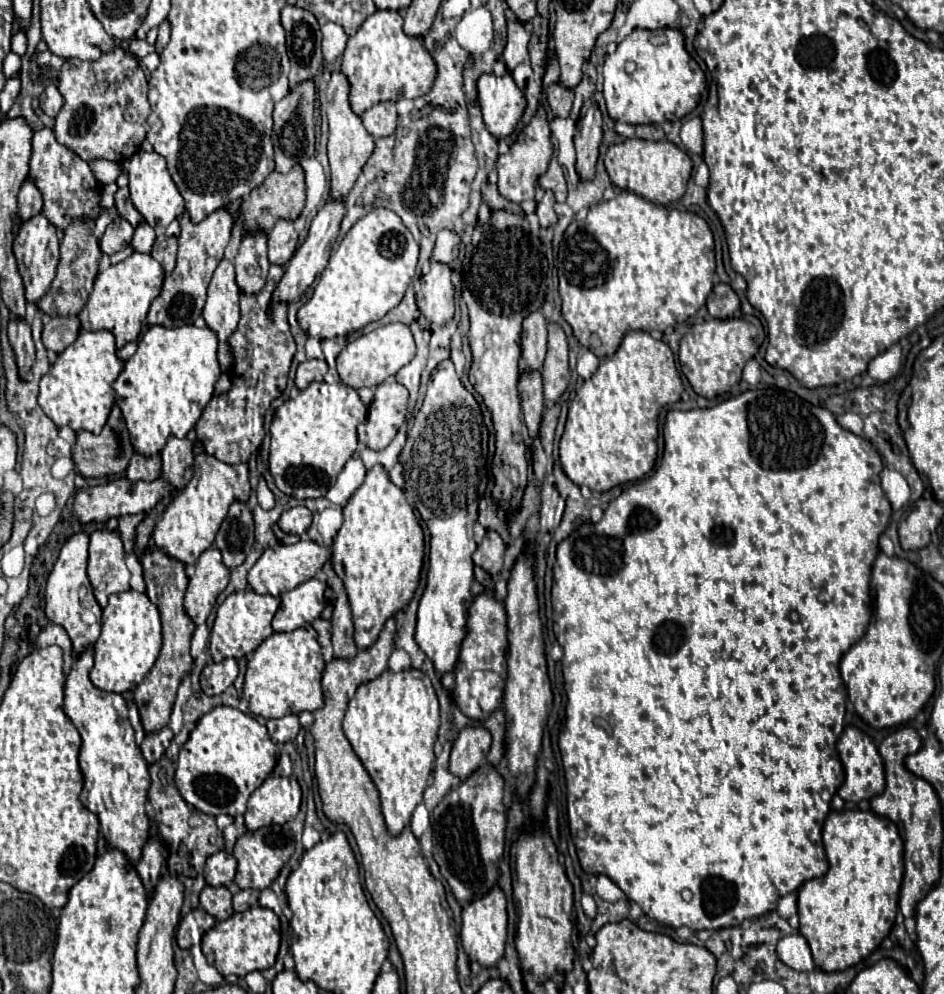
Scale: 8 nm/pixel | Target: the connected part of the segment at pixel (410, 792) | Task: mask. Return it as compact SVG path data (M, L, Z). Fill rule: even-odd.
M409 668L403 672L385 670L377 678L361 684L355 696L349 700L343 732L351 742L355 754L363 762L365 770L369 772L371 780L375 782L375 788L379 790L381 810L383 810L387 828L393 836L397 836L409 824L411 810L415 810L415 806L423 800L423 792L427 788L427 780L431 776L433 762L435 762L433 744L437 740L437 730L439 730L437 696L431 686L431 680L421 670L415 670L415 668Z

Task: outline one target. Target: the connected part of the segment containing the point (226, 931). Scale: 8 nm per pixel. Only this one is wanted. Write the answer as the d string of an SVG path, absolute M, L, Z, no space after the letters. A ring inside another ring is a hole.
M253 906L241 914L217 922L201 940L203 954L223 976L247 976L253 970L267 970L275 964L279 952L279 918L273 910Z

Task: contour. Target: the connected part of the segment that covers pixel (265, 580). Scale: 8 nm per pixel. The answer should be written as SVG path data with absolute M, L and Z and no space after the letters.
M303 538L297 544L279 544L275 548L267 548L261 558L255 562L255 566L249 570L247 574L247 582L249 586L257 592L257 594L271 594L271 596L281 596L287 590L297 588L299 584L311 580L321 568L323 562L327 562L329 558L329 548L327 546L319 546L317 542Z

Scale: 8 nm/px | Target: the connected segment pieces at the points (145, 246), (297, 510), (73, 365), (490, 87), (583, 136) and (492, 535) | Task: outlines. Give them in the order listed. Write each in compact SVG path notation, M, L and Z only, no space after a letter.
M141 222L137 228L135 228L135 234L133 234L133 250L135 252L151 252L151 246L155 242L155 232L153 228L147 224L147 222Z
M295 506L295 508L289 508L281 514L279 518L279 528L285 532L285 534L297 534L297 536L303 536L307 532L307 528L311 526L311 512L305 508L305 506Z
M107 330L83 332L77 340L63 350L49 374L39 382L39 406L55 422L57 428L69 426L75 432L89 430L99 434L107 422L111 406L115 402L113 382L123 370L123 360L117 358L115 338Z
M483 74L479 78L479 106L483 122L495 138L509 136L525 112L525 96L513 82L511 74L499 78Z
M589 104L577 120L575 150L577 150L577 172L583 180L595 176L595 162L599 156L599 144L603 138L603 120L597 104Z
M487 532L481 546L473 554L473 562L479 564L491 578L497 578L497 574L503 568L503 554L505 544L497 532Z

